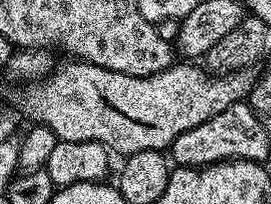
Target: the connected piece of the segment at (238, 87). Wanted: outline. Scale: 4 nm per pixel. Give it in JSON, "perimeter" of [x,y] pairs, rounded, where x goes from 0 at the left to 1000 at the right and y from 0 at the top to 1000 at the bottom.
{"perimeter":[[[255,304],[269,314],[214,309],[207,328],[185,348],[181,368],[155,373],[118,402],[89,417],[92,436],[63,471],[63,510],[77,525],[77,549],[100,583],[122,588],[125,613],[185,627],[210,662],[214,686],[232,696],[365,696],[387,725],[399,725],[406,750],[432,755],[446,745],[450,770],[480,765],[483,755],[513,755],[513,735],[598,735],[635,730],[646,676],[661,676],[661,657],[679,657],[690,637],[705,637],[720,618],[734,618],[734,598],[764,598],[764,578],[793,578],[793,559],[823,559],[823,539],[838,539],[838,520],[856,510],[886,510],[919,466],[941,407],[941,373],[930,348],[893,343],[882,353],[852,353],[841,363],[775,363],[753,328],[731,324],[712,304],[653,304],[635,333],[601,343],[587,363],[557,363],[554,373],[487,373],[483,363],[439,363],[424,343],[395,343],[380,324],[351,324],[347,314],[317,314],[310,304]]]}

